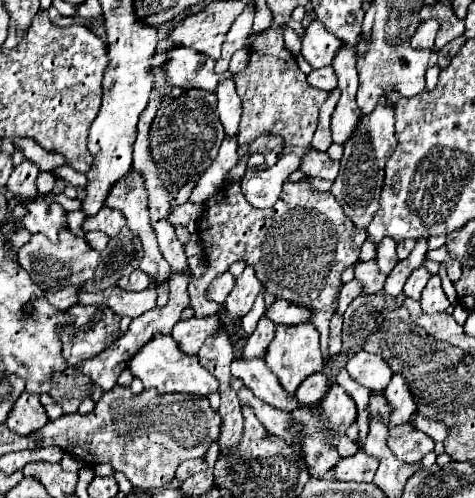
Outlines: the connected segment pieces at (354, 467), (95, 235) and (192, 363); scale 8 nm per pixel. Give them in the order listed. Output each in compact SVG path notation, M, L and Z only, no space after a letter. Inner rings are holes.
M364 450L350 456L350 458L342 458L336 468L334 474L338 480L354 480L354 482L372 482L374 474L378 470L378 458L366 454Z
M88 232L86 234L86 242L94 248L94 250L98 250L98 252L102 252L104 248L106 248L106 244L108 244L108 236L106 234L102 234L102 232Z
M154 334L154 338L130 358L128 368L134 378L140 378L144 382L144 388L156 388L160 394L188 392L188 394L208 396L210 392L218 390L218 380L206 368L200 366L196 356L182 354L182 350L178 350L178 342L174 342L170 334L162 334L162 336Z

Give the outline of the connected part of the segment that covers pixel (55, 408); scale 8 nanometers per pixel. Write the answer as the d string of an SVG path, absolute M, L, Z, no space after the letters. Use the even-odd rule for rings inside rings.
M42 394L42 396L40 396L40 402L42 402L42 406L46 408L46 414L48 414L50 420L56 420L56 418L60 418L60 416L64 414L62 408L60 408L48 394Z

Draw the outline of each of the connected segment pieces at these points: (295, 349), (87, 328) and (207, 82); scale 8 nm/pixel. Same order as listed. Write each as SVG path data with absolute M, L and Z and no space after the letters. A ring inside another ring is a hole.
M306 322L306 324L296 324L296 326L288 326L288 324L278 324L276 326L276 336L268 348L266 354L266 366L270 370L274 370L274 374L278 376L282 388L288 394L294 394L296 388L302 384L304 378L308 378L314 372L322 370L322 354L320 354L320 334L314 328L314 324Z
M76 304L68 310L76 318L74 324L62 328L64 358L70 366L94 358L120 336L120 316L106 306Z
M174 48L166 52L170 60L162 66L168 82L178 88L200 88L208 92L216 92L220 82L218 74L214 72L214 60L206 54L200 54L190 48Z

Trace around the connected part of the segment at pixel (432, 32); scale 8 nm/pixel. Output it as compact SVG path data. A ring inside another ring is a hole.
M430 18L430 20L426 20L426 22L422 22L420 24L420 28L416 30L416 34L412 36L412 40L410 40L410 44L414 46L414 48L432 48L434 46L434 38L436 38L436 32L440 30L440 26L438 26L438 20L436 18Z

